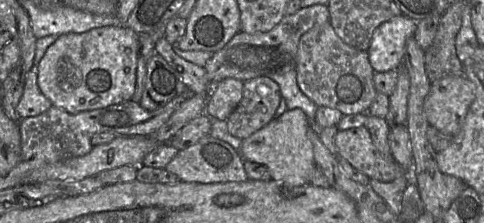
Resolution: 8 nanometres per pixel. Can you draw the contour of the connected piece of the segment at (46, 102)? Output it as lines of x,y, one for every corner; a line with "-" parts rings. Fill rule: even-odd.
38,65
32,66
25,75
23,94
16,107
19,120
37,116
52,106
51,101
41,92
38,86
37,68

